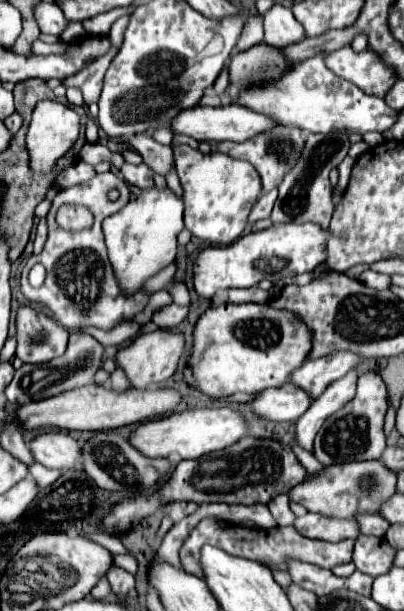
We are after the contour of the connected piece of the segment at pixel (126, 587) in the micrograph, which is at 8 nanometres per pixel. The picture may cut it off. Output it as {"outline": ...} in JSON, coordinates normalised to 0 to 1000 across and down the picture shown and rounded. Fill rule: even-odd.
{"outline":[[[280,928],[270,938],[265,938],[265,948],[270,948],[270,957],[275,957],[275,967],[285,974],[300,974],[300,971],[314,971],[334,961],[334,944],[324,938],[314,938],[309,931],[300,928]]]}

